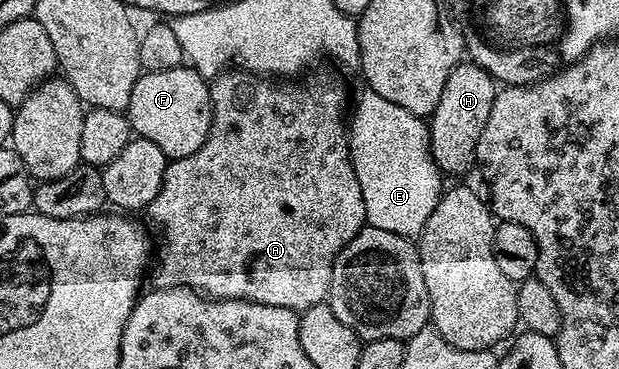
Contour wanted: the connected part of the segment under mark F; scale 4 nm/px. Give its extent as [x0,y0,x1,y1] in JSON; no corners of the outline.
[127,65,213,160]

